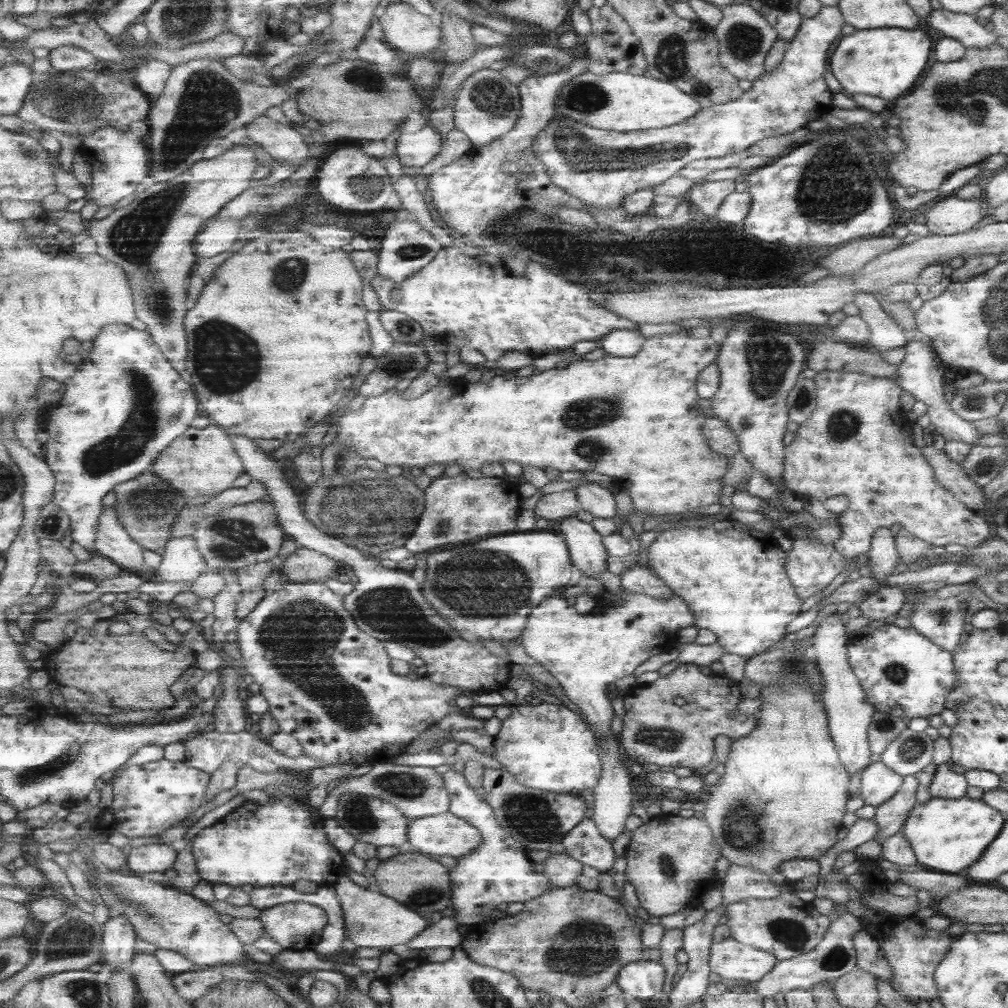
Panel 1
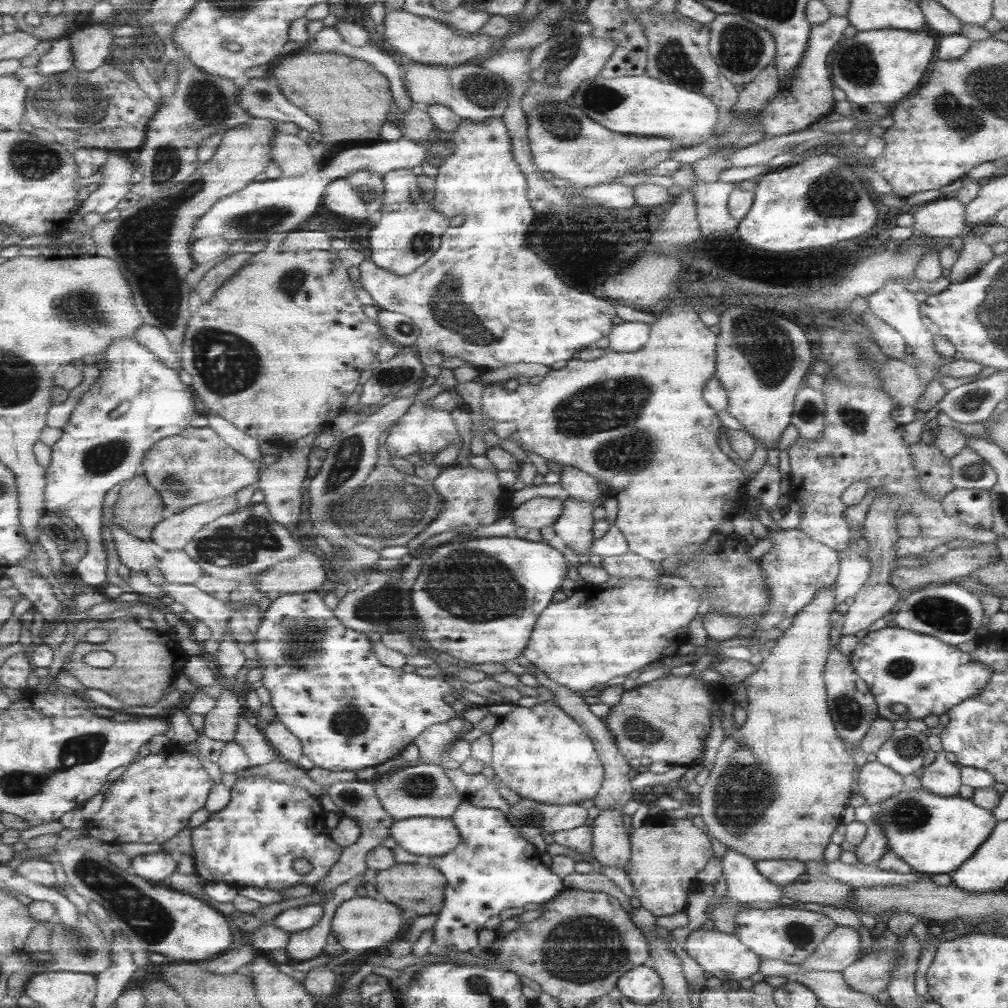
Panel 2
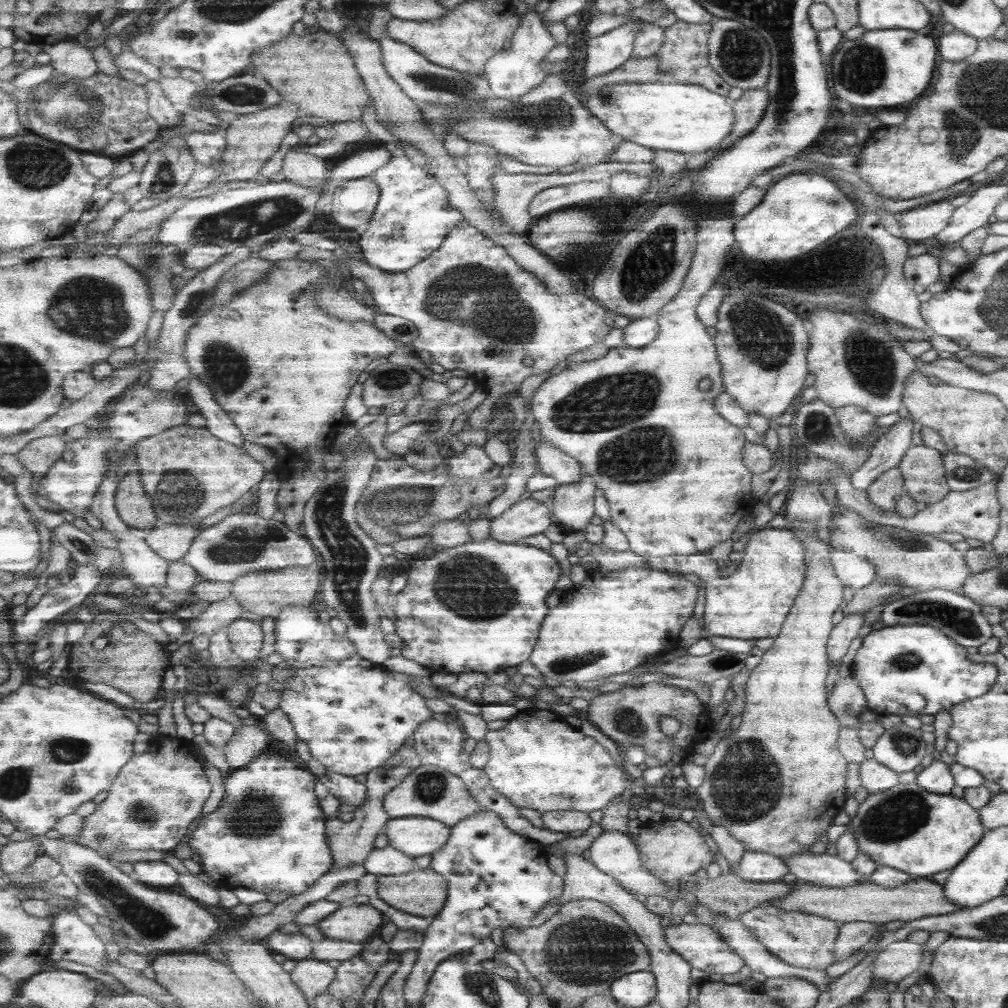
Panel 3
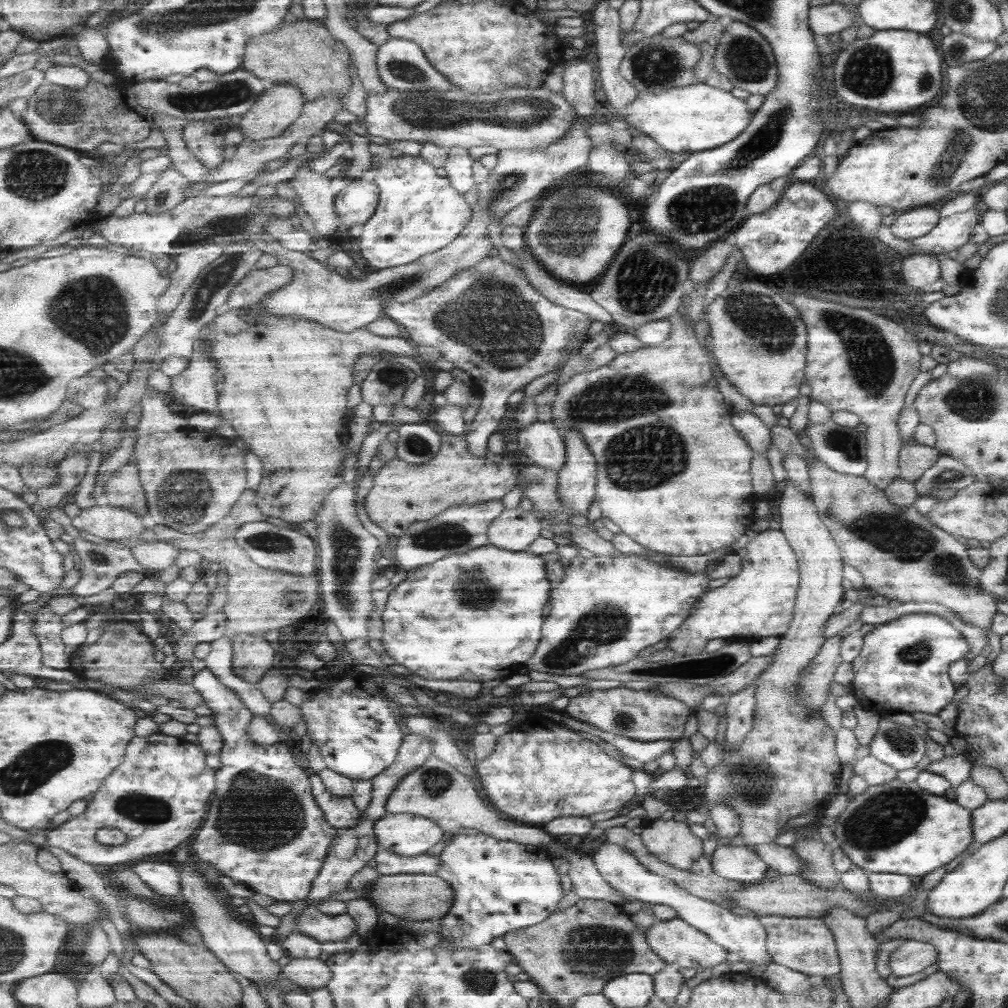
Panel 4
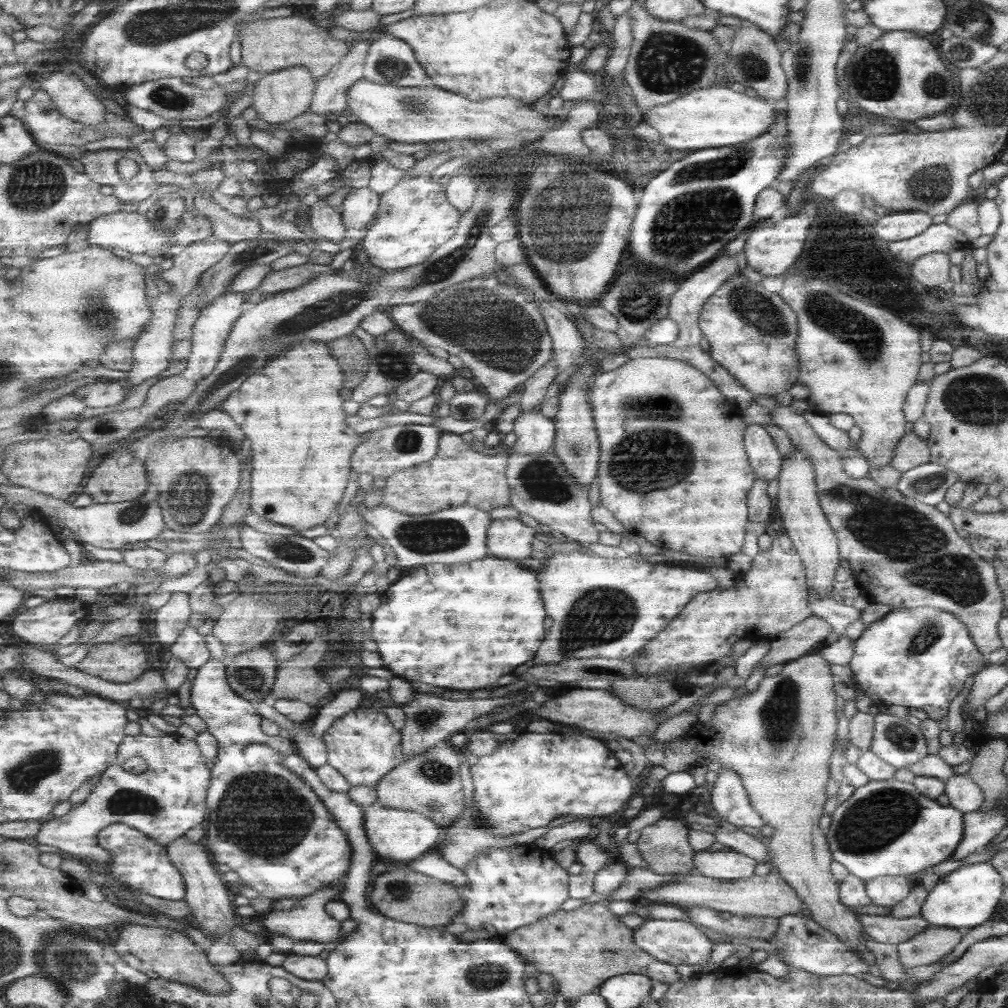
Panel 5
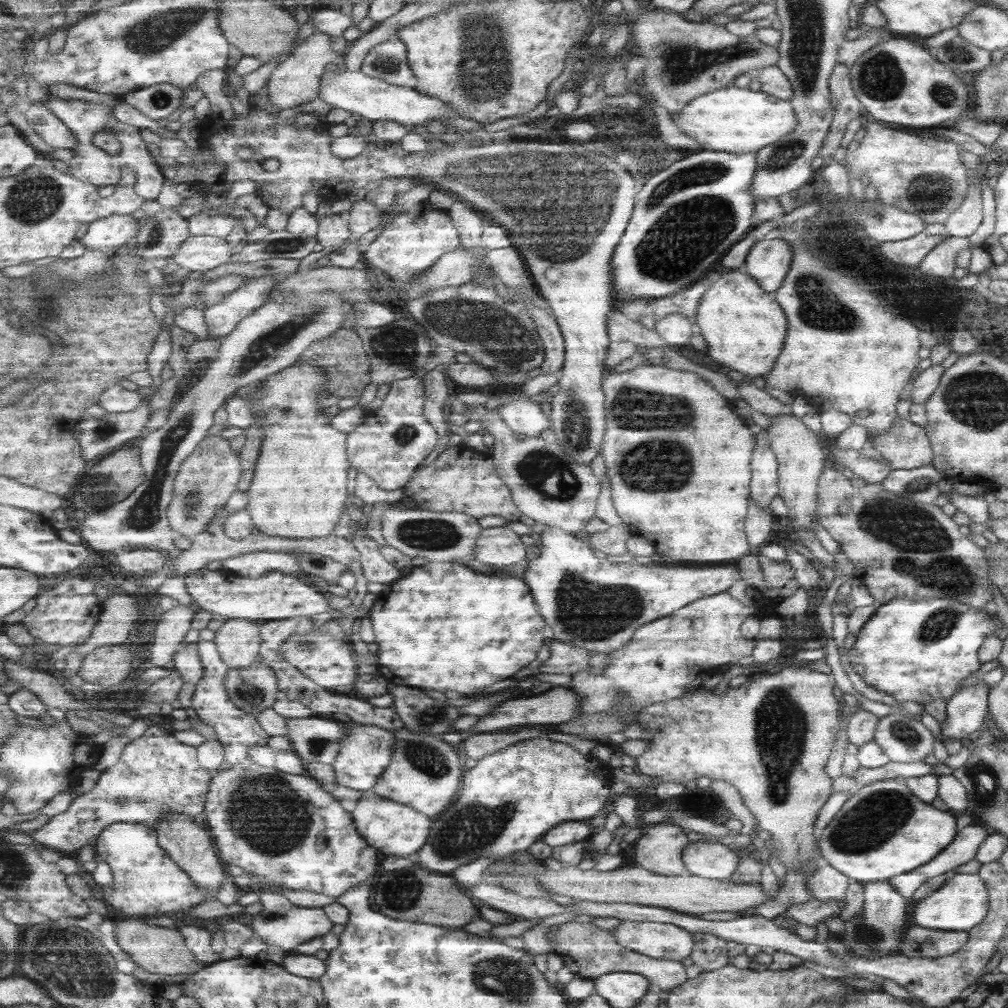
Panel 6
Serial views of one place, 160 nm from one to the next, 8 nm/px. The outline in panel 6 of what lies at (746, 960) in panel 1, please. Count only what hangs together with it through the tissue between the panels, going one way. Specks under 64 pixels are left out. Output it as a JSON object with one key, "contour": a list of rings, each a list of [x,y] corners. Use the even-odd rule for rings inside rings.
{"contour":[[[623,920],[613,932],[624,947],[656,959],[681,962],[695,948],[694,933],[669,923]]]}

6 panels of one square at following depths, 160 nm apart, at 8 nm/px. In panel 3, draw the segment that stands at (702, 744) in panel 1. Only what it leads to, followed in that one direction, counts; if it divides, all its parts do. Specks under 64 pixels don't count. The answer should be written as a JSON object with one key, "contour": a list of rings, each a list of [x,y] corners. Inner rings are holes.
{"contour":[[[654,681],[639,687],[623,686],[620,690],[596,696],[589,701],[586,711],[589,722],[618,746],[642,746],[648,756],[654,756],[664,763],[668,763],[681,750],[694,754],[695,747],[712,733],[709,712],[704,702],[697,698],[697,694]],[[665,716],[673,717],[680,723],[676,734],[667,736],[661,730],[659,722]]]}

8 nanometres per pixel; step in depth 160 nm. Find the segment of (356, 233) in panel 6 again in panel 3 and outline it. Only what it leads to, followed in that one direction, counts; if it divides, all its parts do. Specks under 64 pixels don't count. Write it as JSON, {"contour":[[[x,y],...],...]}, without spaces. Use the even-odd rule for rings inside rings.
{"contour":[[[372,180],[347,181],[334,190],[331,216],[339,226],[353,230],[372,219],[380,194],[380,188]]]}

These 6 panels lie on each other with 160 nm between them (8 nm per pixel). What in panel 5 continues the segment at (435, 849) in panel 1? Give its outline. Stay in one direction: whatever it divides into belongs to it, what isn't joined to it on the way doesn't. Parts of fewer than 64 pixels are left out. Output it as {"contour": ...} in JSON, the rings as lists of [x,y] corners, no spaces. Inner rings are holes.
{"contour":[[[367,807],[365,811],[365,828],[369,844],[376,854],[393,863],[407,863],[417,860],[425,853],[433,851],[441,842],[445,828],[433,819],[412,810],[401,810],[396,807]]]}

